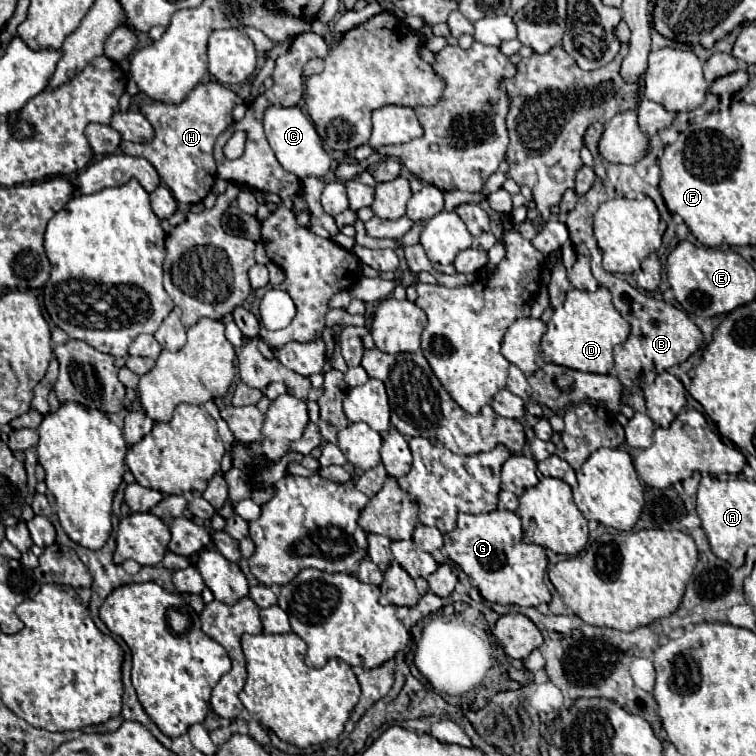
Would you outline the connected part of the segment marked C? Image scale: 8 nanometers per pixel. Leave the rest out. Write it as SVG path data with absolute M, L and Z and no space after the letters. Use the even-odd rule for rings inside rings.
M269 106L265 110L265 116L263 116L263 128L265 128L267 140L269 140L271 148L273 148L279 164L287 172L295 174L297 178L305 178L305 176L321 178L321 176L325 176L329 172L331 158L327 156L327 152L323 148L323 142L315 132L313 122L297 106L291 106L291 108Z

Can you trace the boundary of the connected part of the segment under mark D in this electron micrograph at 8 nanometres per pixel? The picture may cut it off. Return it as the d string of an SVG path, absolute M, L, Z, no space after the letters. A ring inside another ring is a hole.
M599 286L597 292L569 290L565 304L553 312L541 340L545 362L581 372L609 374L613 370L613 346L623 344L629 330L629 322L611 304L611 292L607 288Z

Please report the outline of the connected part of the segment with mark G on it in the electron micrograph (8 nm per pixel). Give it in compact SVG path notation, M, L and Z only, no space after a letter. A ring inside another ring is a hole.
M487 512L487 514L459 514L457 528L449 534L445 534L443 552L447 558L451 558L461 570L467 574L471 586L475 586L481 596L489 602L497 604L517 604L517 606L539 606L541 602L551 600L551 592L545 584L548 559L545 556L545 548L537 544L523 542L523 530L521 520L515 512Z

